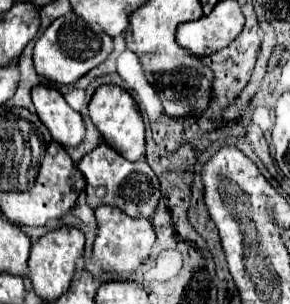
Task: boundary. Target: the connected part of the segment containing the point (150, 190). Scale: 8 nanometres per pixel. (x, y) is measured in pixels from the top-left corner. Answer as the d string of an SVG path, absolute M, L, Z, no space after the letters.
M100 143L94 151L80 159L78 169L88 183L86 201L92 209L96 209L98 205L112 205L134 219L152 219L160 201L160 183L146 161L126 161L110 145Z

